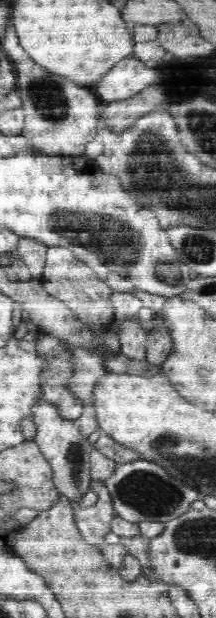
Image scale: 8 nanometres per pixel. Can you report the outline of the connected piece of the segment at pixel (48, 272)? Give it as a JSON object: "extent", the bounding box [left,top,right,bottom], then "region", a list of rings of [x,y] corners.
{"extent":[42,246,114,328],"region":[[[48,246],[42,279],[45,289],[53,297],[64,301],[84,324],[100,324],[104,328],[107,327],[107,324],[113,323],[114,308],[109,296],[111,295],[111,287],[99,278],[93,268],[85,263],[85,260],[75,255],[71,248]]]}

